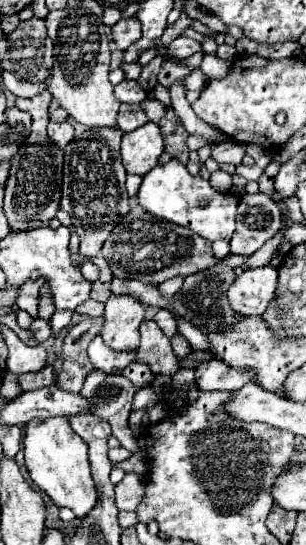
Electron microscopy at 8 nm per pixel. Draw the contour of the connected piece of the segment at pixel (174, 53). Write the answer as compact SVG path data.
M176 38L168 48L166 48L166 54L172 56L172 58L188 58L196 52L200 52L200 42L196 40L190 40L190 38Z

